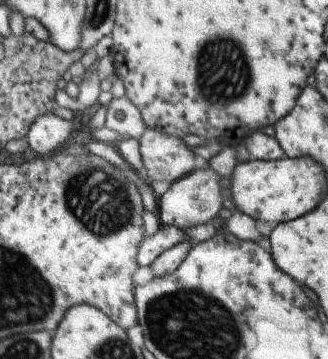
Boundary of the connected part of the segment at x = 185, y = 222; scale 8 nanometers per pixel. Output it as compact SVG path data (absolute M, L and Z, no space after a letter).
M205 164L204 168L198 167L188 176L172 183L170 188L160 198L157 198L157 208L163 225L192 230L198 224L208 224L213 218L216 218L218 211L229 205L220 194L221 178L223 177L218 176L210 166Z

